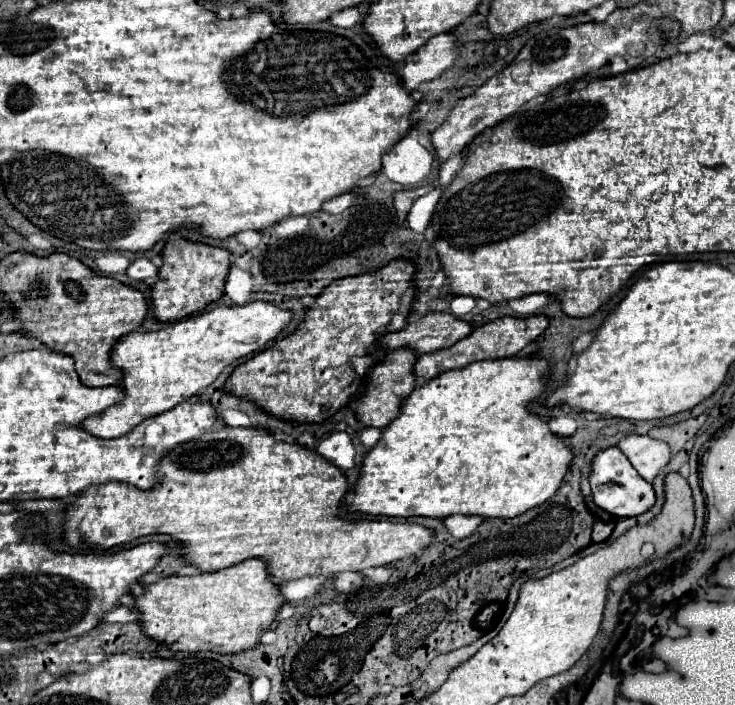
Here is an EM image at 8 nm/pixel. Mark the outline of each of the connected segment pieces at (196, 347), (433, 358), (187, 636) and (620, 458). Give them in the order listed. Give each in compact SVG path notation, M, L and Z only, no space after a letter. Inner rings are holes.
M267 302L243 306L215 306L209 312L189 316L157 332L129 332L111 350L111 362L121 370L123 400L103 414L81 422L97 438L117 438L127 434L145 418L163 414L207 388L231 362L259 352L289 324L291 312Z
M505 316L499 320L493 320L489 324L483 324L479 328L475 328L469 336L465 336L463 340L459 340L457 344L443 348L443 350L435 350L429 354L421 354L417 358L417 364L413 368L413 374L417 378L425 378L431 380L447 370L455 370L455 368L463 368L471 362L481 362L481 360L499 360L499 358L509 358L515 356L519 350L523 350L529 342L533 342L537 336L541 336L547 328L549 320L545 316L529 316L529 318L515 318L515 316Z
M245 560L219 572L203 572L195 576L167 576L155 584L143 588L141 596L135 596L133 610L139 612L139 626L143 634L155 642L165 644L173 654L211 650L219 654L233 654L257 646L257 640L271 628L283 606L283 596L277 592L275 582L267 572L263 560Z
M605 448L601 452L595 454L593 462L591 462L591 476L589 476L589 482L591 482L591 492L593 492L593 502L613 514L613 516L619 516L619 518L627 518L627 516L637 516L637 514L643 514L645 510L649 510L653 504L655 504L655 492L653 492L653 486L649 482L645 482L637 472L635 468L629 464L627 456L617 448Z

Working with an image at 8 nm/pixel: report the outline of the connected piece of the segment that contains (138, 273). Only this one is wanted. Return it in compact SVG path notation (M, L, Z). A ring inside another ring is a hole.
M137 258L129 268L127 268L127 276L133 280L147 280L157 276L157 268L147 260L147 258Z

